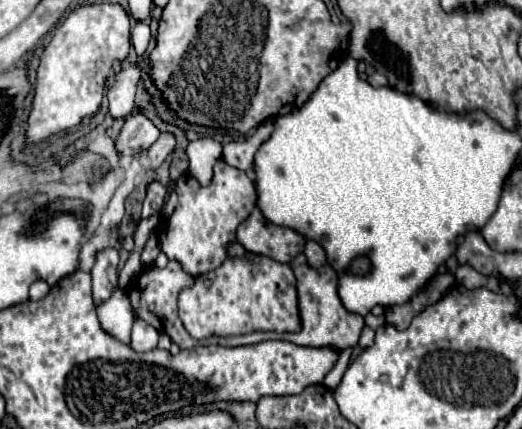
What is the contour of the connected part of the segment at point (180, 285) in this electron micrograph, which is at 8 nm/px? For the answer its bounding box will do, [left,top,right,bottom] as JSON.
[128,260,206,350]

